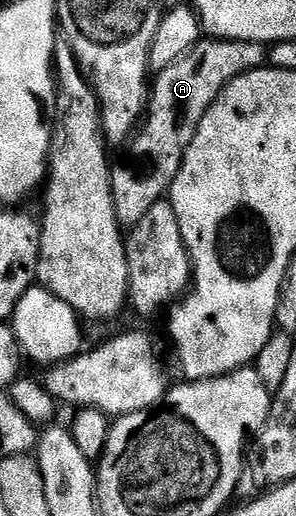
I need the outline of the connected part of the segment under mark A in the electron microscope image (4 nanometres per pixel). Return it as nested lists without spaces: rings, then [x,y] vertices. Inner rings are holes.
[[[203,38],[188,54],[153,77],[150,102],[140,124],[140,131],[129,141],[134,156],[126,156],[110,169],[116,218],[129,230],[152,210],[157,200],[169,193],[172,182],[184,162],[184,154],[196,138],[204,114],[233,80],[268,64],[267,45]]]

